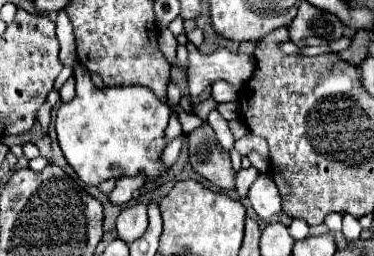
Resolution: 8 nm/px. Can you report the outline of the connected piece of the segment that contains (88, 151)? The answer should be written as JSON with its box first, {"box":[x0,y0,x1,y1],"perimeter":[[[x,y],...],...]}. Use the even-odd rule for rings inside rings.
{"box":[56,65,170,185],"perimeter":[[[82,65],[74,67],[74,79],[76,97],[70,103],[62,103],[56,113],[56,137],[68,165],[86,185],[140,173],[148,175],[148,185],[156,185],[158,177],[166,173],[160,155],[166,147],[164,129],[170,107],[140,85],[98,89]]]}

